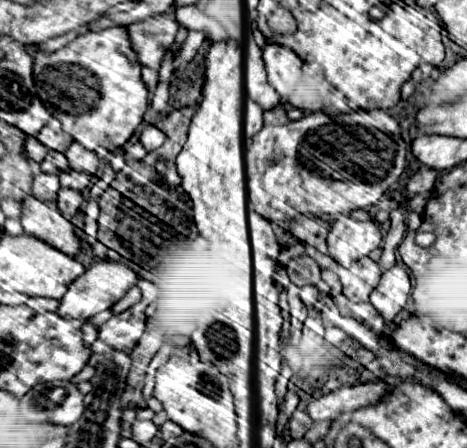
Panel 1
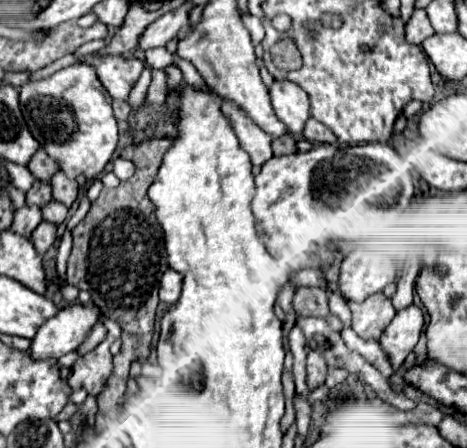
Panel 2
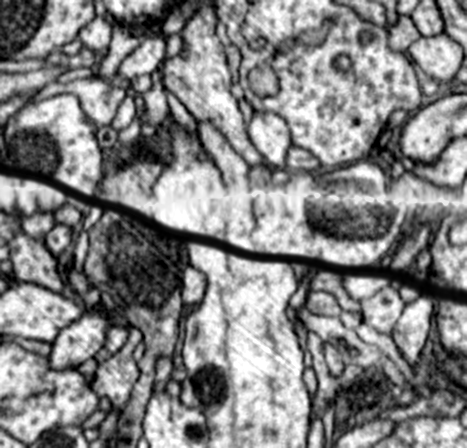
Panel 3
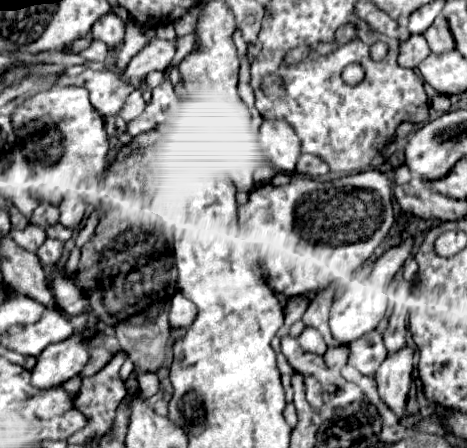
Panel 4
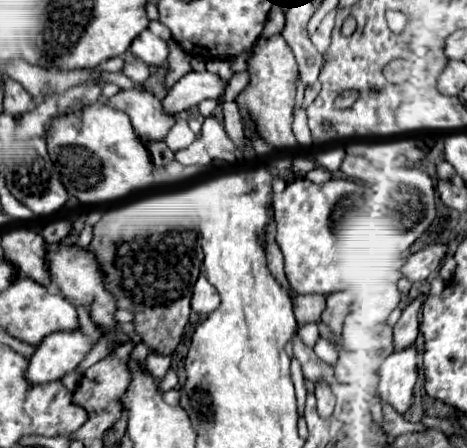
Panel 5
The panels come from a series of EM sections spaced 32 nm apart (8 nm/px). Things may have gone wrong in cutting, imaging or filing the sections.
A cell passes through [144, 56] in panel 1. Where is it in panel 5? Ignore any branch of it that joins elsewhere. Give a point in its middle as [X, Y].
[145, 112]

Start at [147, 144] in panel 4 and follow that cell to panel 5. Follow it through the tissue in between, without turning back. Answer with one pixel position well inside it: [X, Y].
[154, 244]

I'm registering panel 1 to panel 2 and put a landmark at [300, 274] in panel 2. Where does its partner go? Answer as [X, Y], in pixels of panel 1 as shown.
[291, 248]

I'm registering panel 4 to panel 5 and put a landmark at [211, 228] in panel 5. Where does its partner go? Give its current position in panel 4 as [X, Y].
[188, 244]

